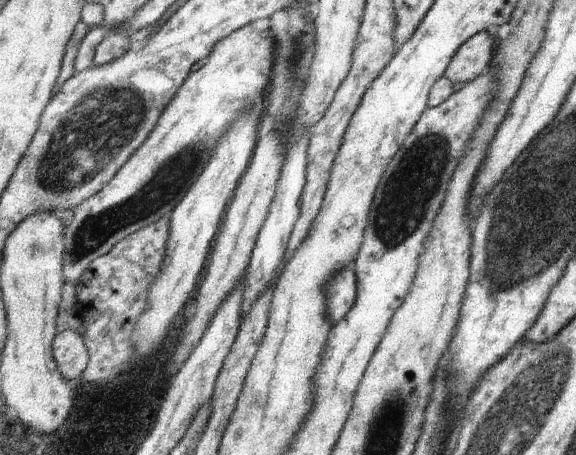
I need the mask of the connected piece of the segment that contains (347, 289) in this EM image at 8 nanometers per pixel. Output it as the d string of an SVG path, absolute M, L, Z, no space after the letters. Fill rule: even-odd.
M354 265L339 270L329 284L325 286L327 298L327 316L336 324L347 317L356 306L358 295L358 280Z

